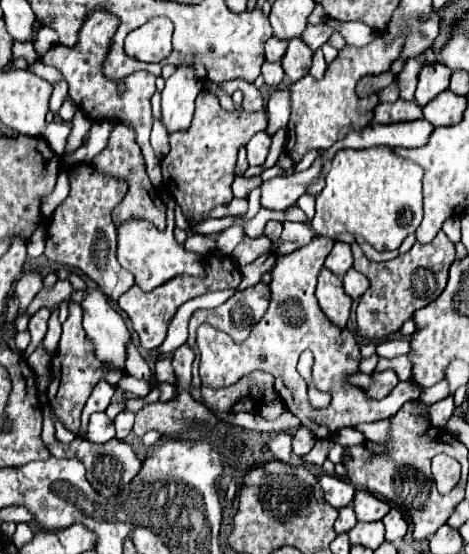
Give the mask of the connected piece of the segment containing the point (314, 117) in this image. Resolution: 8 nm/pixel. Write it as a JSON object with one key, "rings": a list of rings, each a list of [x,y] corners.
{"rings":[[[378,35],[366,47],[346,45],[340,49],[338,57],[328,65],[322,79],[312,79],[310,75],[302,77],[298,83],[290,87],[292,91],[292,115],[288,121],[288,141],[286,153],[298,163],[312,149],[330,149],[338,139],[346,137],[350,131],[360,131],[372,121],[372,111],[378,103],[378,97],[372,95],[368,99],[360,99],[354,91],[356,81],[368,73],[382,73],[390,69],[390,63],[398,59],[404,37],[398,37],[392,45],[384,45]]]}

